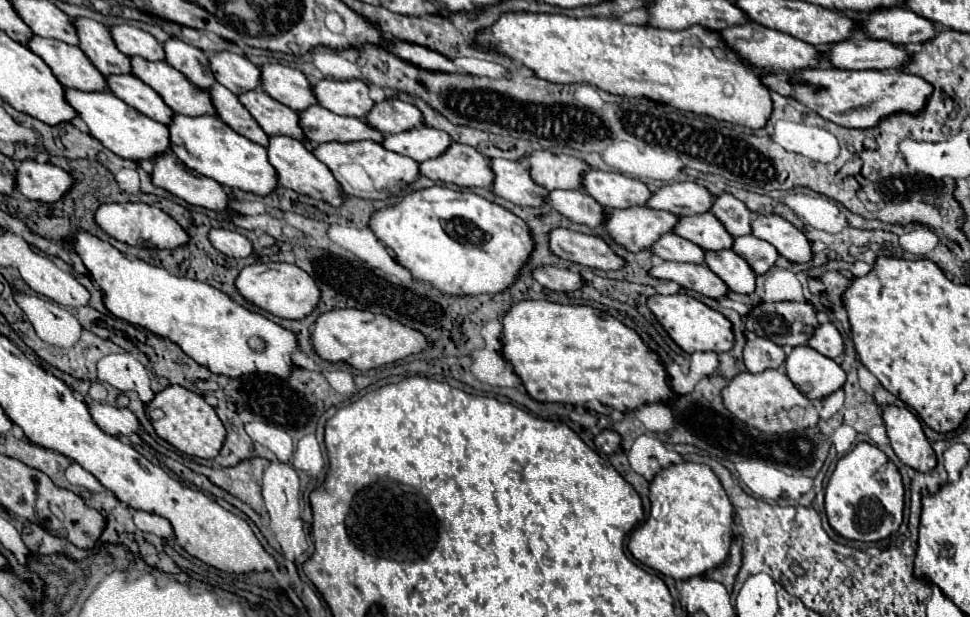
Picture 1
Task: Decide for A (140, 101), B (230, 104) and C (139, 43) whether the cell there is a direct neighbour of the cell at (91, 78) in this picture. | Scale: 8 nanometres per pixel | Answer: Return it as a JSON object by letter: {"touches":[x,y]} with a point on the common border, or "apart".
{"A":{"touches":[106,84]},"B":"apart","C":"apart"}

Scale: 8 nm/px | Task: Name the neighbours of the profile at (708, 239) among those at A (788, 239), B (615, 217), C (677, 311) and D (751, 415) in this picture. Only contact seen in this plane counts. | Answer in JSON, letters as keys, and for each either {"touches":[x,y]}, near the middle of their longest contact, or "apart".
{"A":"apart","B":{"touches":[676,223]},"C":"apart","D":"apart"}

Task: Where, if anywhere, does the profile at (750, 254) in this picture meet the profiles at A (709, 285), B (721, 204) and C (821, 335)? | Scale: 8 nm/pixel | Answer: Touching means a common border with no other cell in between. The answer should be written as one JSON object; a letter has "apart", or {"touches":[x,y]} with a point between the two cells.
{"A":"apart","B":{"touches":[743,235]},"C":"apart"}

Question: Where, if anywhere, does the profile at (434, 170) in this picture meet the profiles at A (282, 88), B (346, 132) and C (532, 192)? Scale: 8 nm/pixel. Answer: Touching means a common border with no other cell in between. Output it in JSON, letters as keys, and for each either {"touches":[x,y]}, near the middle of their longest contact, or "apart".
{"A":"apart","B":"apart","C":{"touches":[493,173]}}

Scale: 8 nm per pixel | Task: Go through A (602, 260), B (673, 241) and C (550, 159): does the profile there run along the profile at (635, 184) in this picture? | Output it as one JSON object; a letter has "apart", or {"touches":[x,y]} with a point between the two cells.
{"A":"apart","B":"apart","C":{"touches":[582,178]}}

